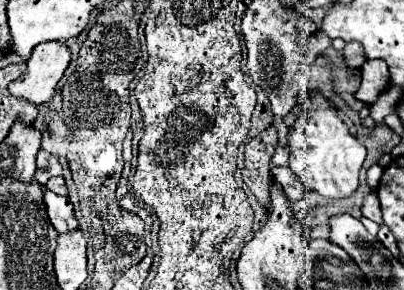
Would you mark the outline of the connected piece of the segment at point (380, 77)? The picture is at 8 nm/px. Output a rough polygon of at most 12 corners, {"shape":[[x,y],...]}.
{"shape":[[368,60],[354,96],[374,104],[388,86],[386,62]]}

